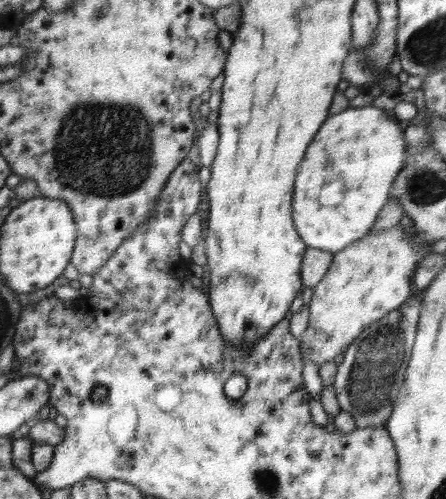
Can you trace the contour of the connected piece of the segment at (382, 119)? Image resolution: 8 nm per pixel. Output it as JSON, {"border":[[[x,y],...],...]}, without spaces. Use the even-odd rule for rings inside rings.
{"border":[[[372,104],[367,108],[347,108],[327,118],[309,144],[295,180],[292,219],[308,248],[334,254],[371,231],[379,211],[389,200],[393,180],[406,164],[404,130],[405,124],[393,122],[384,110]],[[327,162],[333,162],[333,168]],[[329,182],[333,192],[329,190],[325,200],[323,186]]]}

